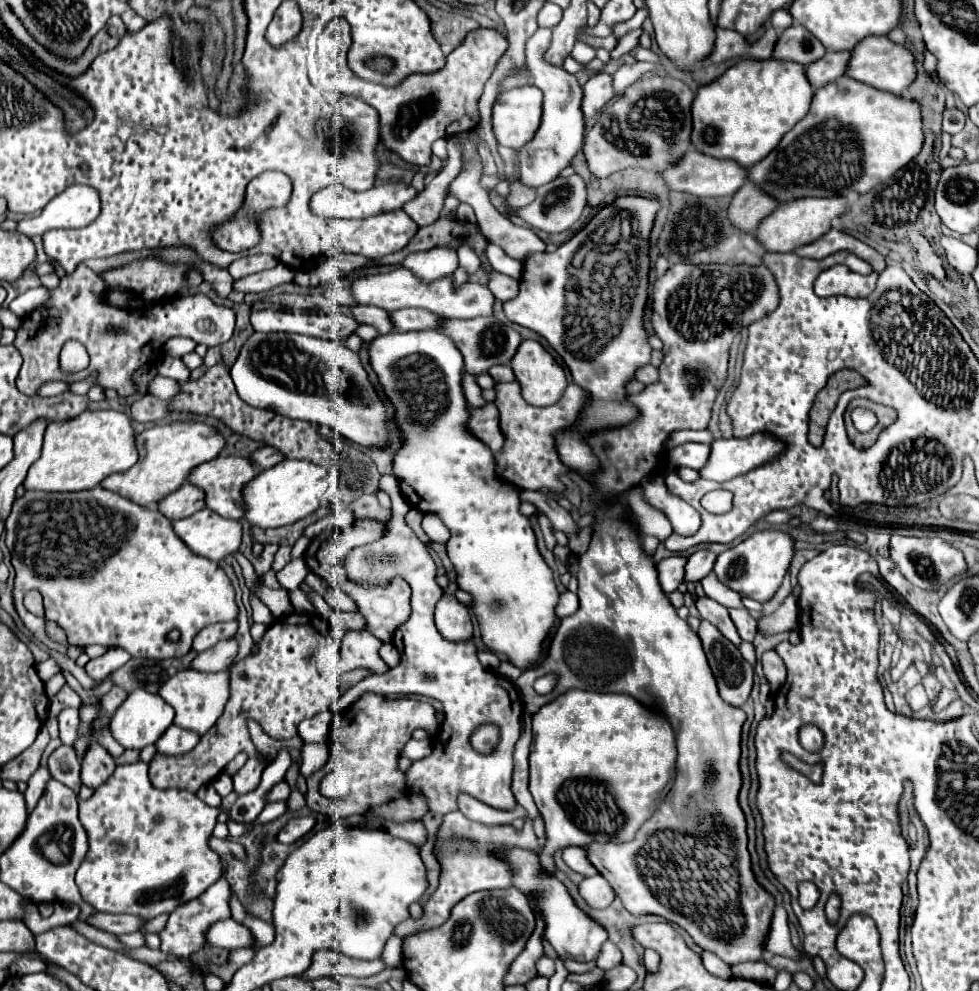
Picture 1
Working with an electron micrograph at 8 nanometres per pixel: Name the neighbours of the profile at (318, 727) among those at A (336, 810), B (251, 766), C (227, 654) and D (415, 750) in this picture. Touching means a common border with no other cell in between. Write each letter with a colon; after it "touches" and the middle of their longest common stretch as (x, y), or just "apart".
A: touches (331, 731)
B: apart
C: apart
D: apart

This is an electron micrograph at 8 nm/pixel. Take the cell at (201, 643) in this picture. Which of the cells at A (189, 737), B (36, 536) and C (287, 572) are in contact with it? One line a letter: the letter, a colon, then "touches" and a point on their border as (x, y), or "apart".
A: apart
B: touches (207, 626)
C: apart

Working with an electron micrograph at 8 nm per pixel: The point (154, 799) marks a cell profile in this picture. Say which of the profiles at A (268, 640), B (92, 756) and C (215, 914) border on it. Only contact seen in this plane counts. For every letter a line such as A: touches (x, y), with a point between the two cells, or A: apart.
A: touches (165, 788)
B: touches (106, 779)
C: touches (195, 896)

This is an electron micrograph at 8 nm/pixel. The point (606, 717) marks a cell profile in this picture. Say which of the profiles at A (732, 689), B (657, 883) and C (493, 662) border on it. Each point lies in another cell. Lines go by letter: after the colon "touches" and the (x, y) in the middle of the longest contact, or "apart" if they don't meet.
A: apart
B: touches (648, 708)
C: apart

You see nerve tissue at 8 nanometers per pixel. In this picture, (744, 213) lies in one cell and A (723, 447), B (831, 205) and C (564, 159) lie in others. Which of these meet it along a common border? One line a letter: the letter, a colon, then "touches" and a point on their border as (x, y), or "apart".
A: apart
B: touches (764, 217)
C: apart

